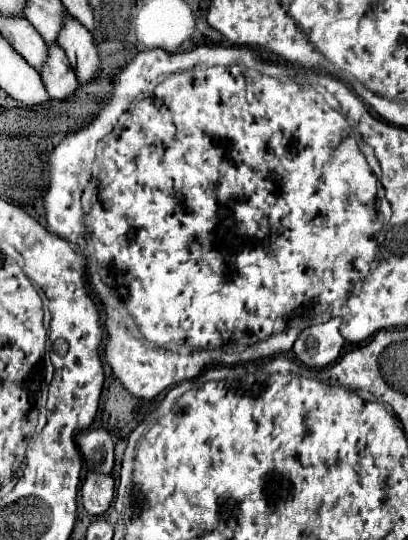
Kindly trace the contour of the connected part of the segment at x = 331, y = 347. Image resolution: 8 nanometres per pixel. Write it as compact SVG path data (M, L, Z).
M335 317L327 323L311 325L305 331L301 331L301 335L293 345L295 357L303 365L315 369L335 363L345 345L343 335L339 333L339 325L341 325L339 317Z

